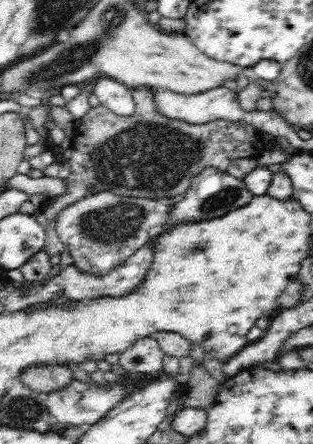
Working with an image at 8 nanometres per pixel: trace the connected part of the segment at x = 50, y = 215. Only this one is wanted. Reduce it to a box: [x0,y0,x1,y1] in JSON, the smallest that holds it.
[37,87,262,256]

